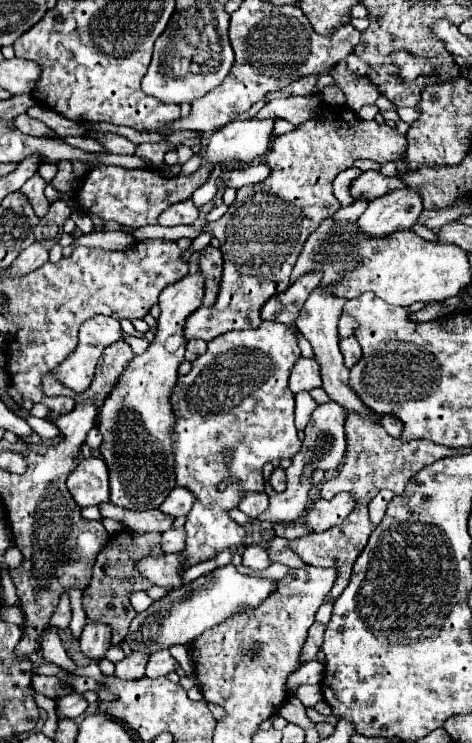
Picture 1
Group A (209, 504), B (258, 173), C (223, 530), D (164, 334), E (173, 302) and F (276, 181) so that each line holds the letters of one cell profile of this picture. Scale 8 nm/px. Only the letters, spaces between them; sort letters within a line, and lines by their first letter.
A C
B
D E
F

